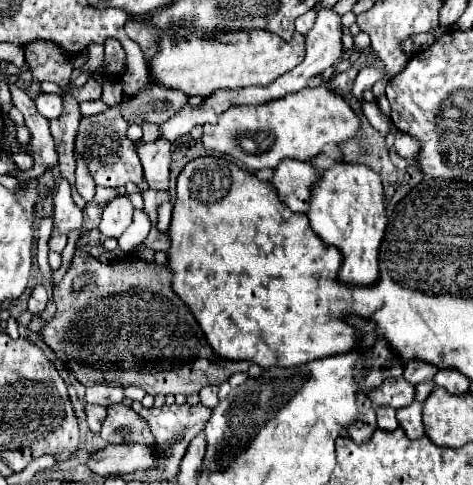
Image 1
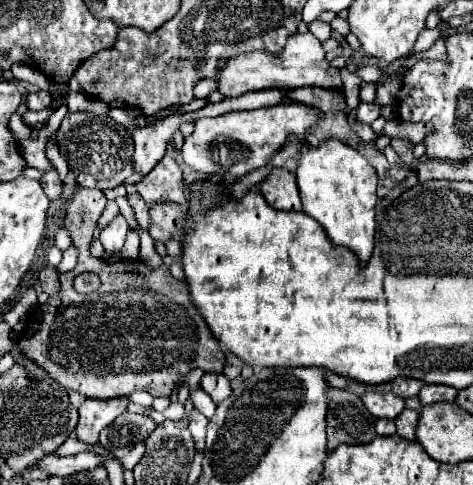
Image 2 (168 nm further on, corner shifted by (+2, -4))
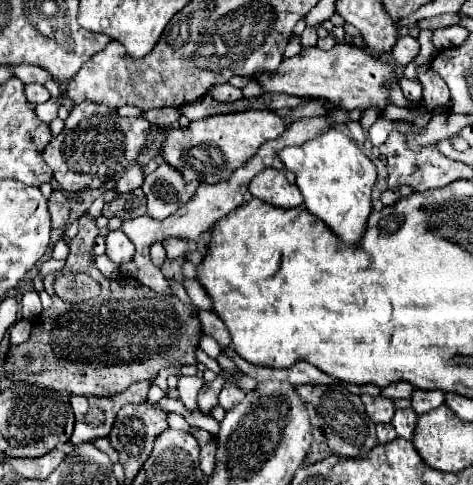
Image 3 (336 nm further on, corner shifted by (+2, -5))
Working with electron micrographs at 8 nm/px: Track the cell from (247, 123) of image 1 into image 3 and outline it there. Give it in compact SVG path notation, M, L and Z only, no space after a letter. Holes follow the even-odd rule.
M245 110L233 114L209 116L191 122L187 128L175 128L169 132L163 144L163 158L177 168L187 182L199 180L217 184L229 180L229 176L245 166L245 162L257 154L259 146L267 140L275 140L285 132L285 120L273 110Z

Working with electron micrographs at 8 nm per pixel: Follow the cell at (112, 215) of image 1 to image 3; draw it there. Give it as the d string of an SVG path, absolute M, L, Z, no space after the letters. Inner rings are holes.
M123 230L109 232L109 234L105 236L105 244L107 244L107 256L109 256L113 262L123 264L123 262L133 260L135 246L133 246L133 242L125 236Z

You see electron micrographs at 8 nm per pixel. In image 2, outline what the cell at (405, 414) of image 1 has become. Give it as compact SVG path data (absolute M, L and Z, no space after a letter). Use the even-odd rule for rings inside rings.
M403 409L403 413L395 417L395 425L397 425L397 435L405 437L407 441L415 441L417 419L419 419L419 413L417 413L417 411L413 411L413 409Z

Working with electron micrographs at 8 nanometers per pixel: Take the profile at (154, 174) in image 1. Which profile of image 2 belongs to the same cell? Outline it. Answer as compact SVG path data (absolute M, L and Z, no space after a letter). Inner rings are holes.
M165 155L155 165L155 169L137 183L137 191L145 199L147 207L153 207L157 203L187 203L183 171L169 155Z

